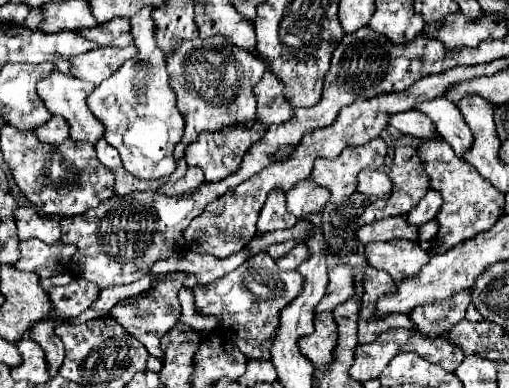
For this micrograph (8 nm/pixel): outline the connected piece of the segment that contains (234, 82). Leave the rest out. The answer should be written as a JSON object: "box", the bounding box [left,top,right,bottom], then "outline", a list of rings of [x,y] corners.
{"box":[167,37,265,160],"outline":[[[221,37],[195,39],[181,43],[175,55],[167,59],[169,85],[177,95],[177,109],[185,119],[185,135],[177,143],[173,156],[176,160],[184,157],[185,149],[193,143],[199,133],[221,131],[223,125],[245,125],[251,127],[255,121],[255,103],[251,87],[257,83],[265,71],[261,59],[225,43]]]}

